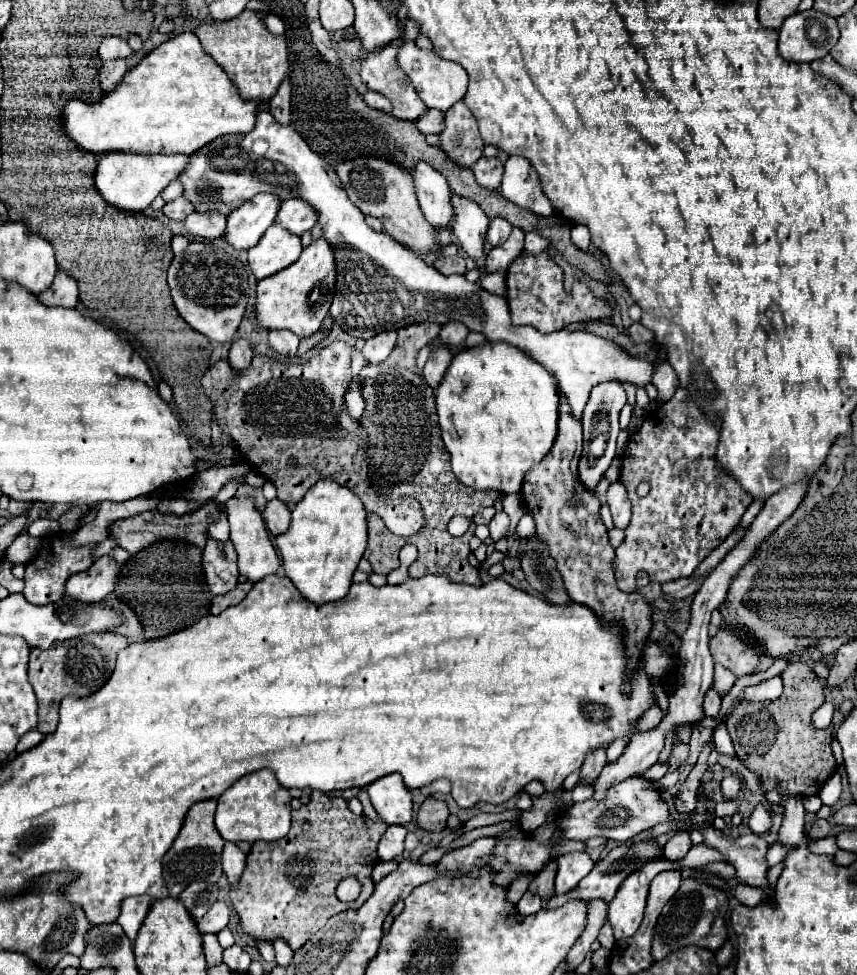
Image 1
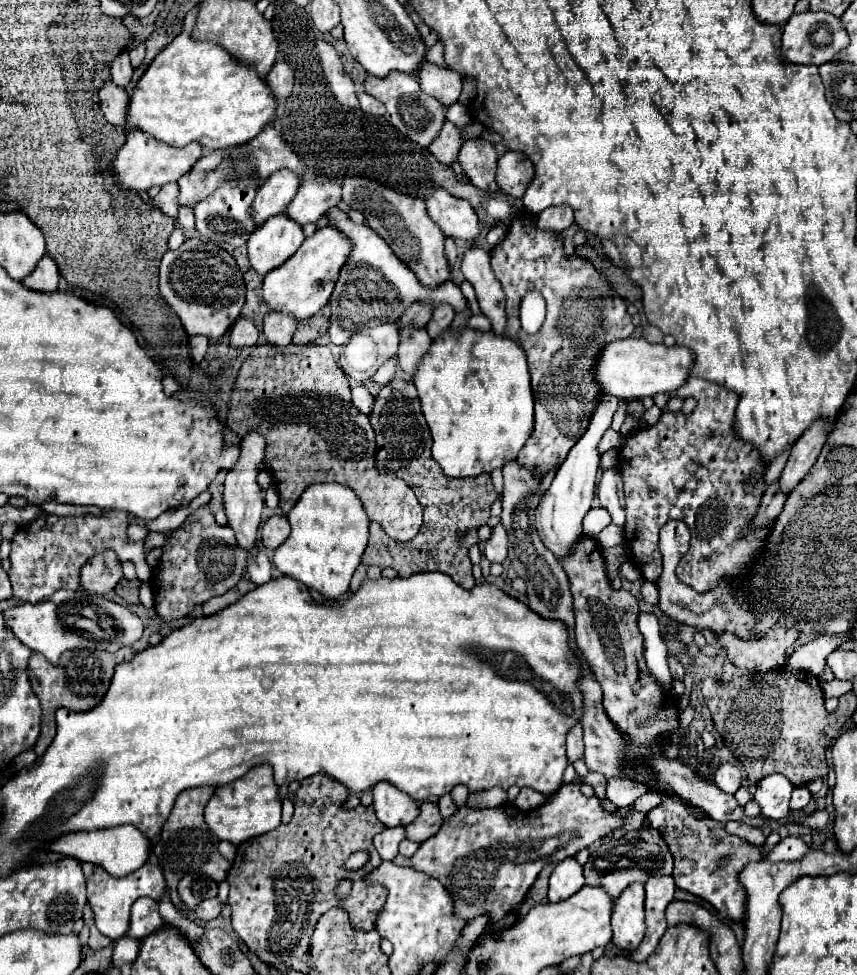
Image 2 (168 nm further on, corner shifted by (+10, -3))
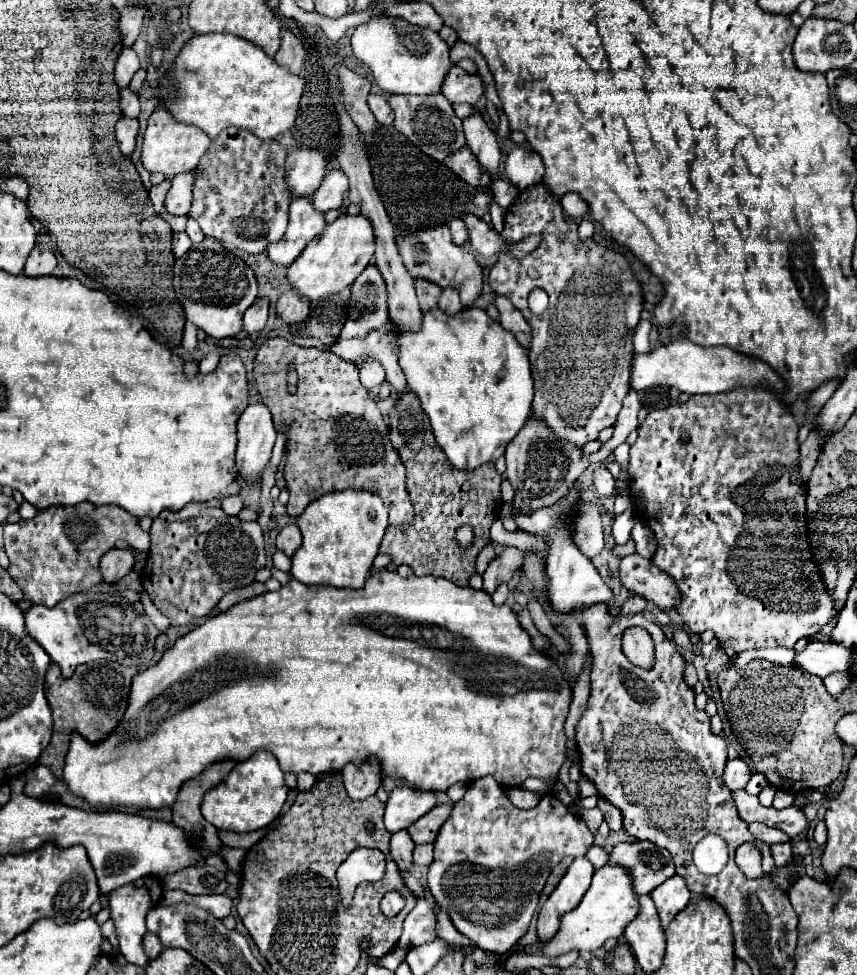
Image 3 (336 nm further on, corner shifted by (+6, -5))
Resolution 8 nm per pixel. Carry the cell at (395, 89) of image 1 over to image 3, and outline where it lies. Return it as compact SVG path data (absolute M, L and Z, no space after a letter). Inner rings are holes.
M442 93L436 95L388 95L388 105L392 107L396 119L394 127L404 133L414 145L418 145L426 155L436 161L444 161L448 153L466 145L462 121L454 115L452 105Z

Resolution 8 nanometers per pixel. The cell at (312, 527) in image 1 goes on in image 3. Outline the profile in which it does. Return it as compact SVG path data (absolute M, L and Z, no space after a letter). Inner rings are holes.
M344 489L312 501L298 517L298 527L302 531L302 545L292 555L292 577L304 585L360 589L370 575L372 561L388 527L388 509L380 497L368 491Z

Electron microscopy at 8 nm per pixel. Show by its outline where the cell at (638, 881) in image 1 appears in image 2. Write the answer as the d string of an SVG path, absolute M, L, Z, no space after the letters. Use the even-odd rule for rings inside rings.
M644 885L626 887L616 899L612 913L612 943L622 951L634 951L644 939Z

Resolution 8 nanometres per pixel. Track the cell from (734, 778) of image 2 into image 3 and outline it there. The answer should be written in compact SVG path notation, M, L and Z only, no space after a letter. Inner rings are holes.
M732 759L726 763L726 771L724 771L724 783L730 791L736 789L744 789L746 783L750 779L750 767L742 761L742 759Z

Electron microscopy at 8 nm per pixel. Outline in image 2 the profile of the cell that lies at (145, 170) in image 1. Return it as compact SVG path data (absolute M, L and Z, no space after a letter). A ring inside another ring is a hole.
M134 129L128 133L124 147L118 151L118 155L112 163L112 175L118 185L132 189L136 193L142 193L142 191L150 189L152 185L164 185L164 183L176 181L180 175L188 173L202 155L204 155L204 149L198 141L192 141L186 147L178 149L178 147L166 145L166 143L154 139L152 135L148 135L140 129Z

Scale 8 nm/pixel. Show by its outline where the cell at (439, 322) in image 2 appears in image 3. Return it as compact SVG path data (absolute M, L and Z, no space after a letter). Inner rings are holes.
M444 289L438 301L438 307L446 313L446 315L456 315L462 311L462 303L458 299L458 291L456 289Z

